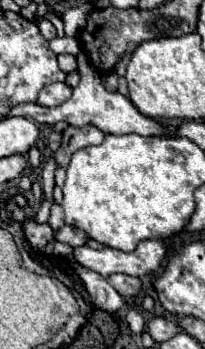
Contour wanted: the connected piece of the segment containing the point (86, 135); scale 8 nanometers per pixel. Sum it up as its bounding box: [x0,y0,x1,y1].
[54,126,106,168]

